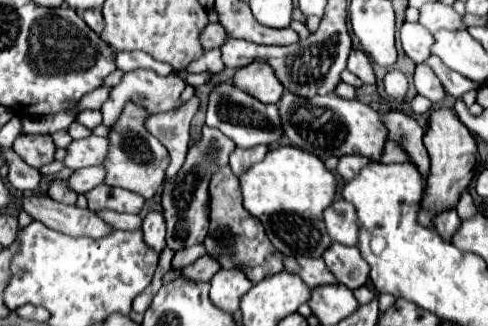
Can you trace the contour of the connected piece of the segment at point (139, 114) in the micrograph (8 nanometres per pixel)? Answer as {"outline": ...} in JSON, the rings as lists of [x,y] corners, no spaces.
{"outline":[[[129,103],[113,127],[113,133],[109,135],[109,153],[105,159],[105,169],[107,169],[107,185],[113,187],[123,187],[133,193],[139,193],[145,199],[151,199],[161,183],[165,181],[165,169],[169,165],[169,153],[167,149],[151,135],[145,131],[143,121],[149,117],[149,113],[133,103]]]}

